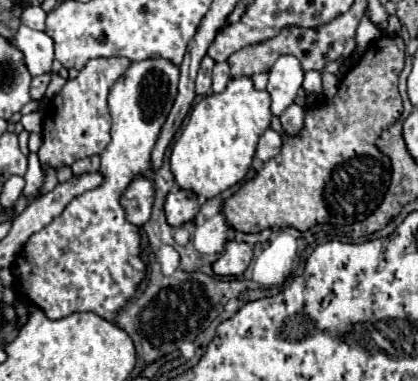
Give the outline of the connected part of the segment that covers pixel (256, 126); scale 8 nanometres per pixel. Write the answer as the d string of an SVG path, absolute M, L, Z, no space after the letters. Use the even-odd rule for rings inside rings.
M249 77L231 79L223 93L213 93L207 99L203 97L191 111L189 123L185 125L181 137L175 141L171 151L171 171L175 175L175 181L181 189L191 189L197 195L209 199L219 195L221 191L233 187L235 183L243 181L251 167L251 159L255 155L257 139L259 135L269 129L271 121L271 95L267 91L259 91L253 87L253 81Z

